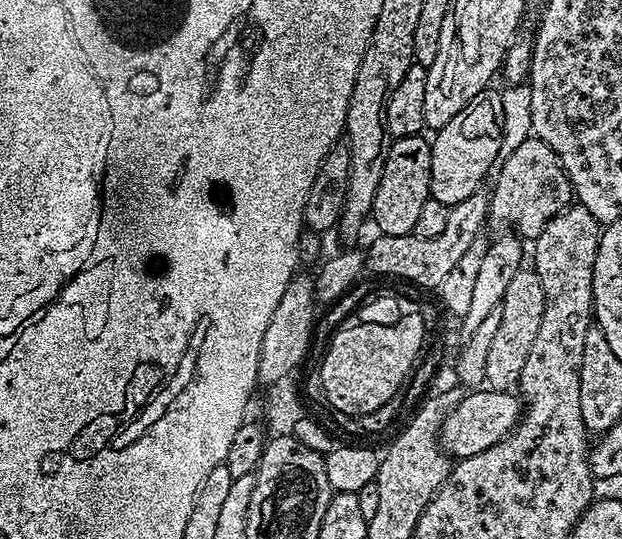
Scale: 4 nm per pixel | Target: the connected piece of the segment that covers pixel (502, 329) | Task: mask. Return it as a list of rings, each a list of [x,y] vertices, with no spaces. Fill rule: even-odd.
[[[521,268],[514,272],[514,277],[506,288],[506,296],[502,296],[500,307],[502,321],[490,344],[490,352],[486,355],[486,379],[495,389],[511,391],[520,381],[526,356],[530,356],[530,348],[538,336],[538,327],[542,324],[544,293],[535,269]]]

